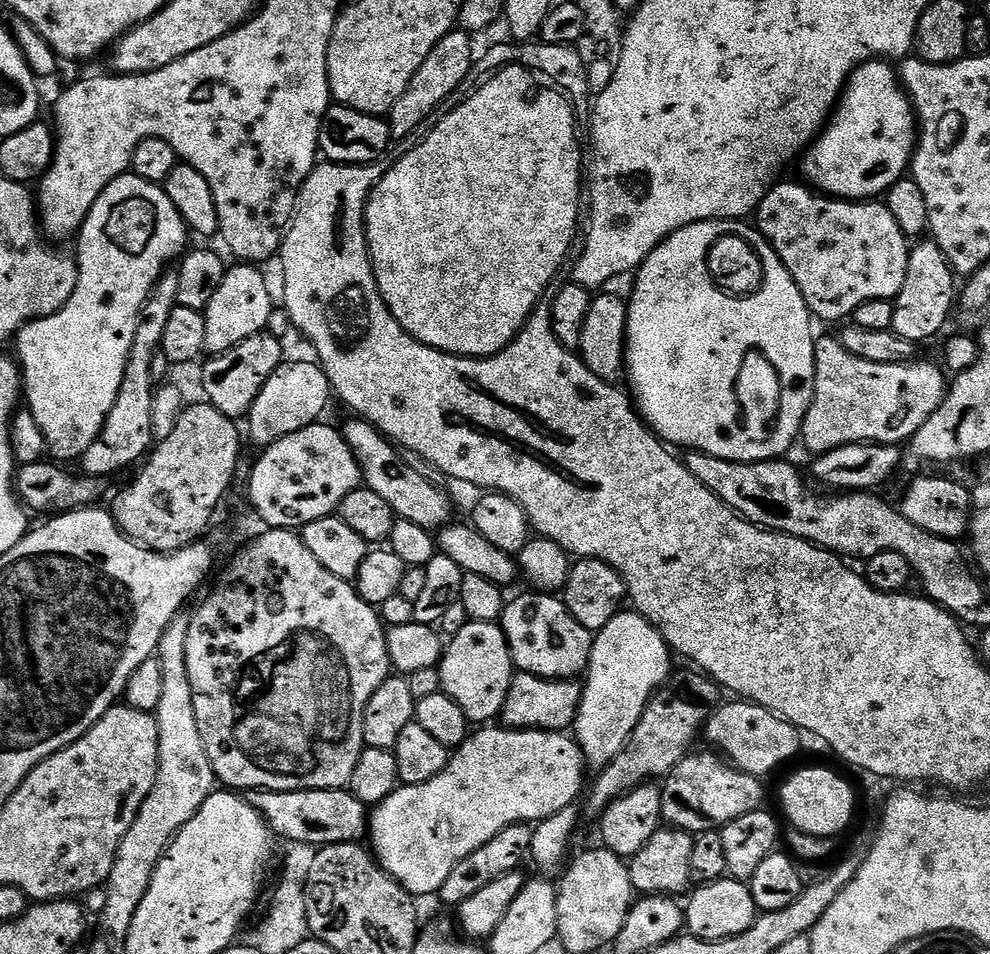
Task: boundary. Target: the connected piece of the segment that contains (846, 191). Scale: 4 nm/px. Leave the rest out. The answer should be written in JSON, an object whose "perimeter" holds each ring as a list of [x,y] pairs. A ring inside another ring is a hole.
{"perimeter":[[[877,58],[867,60],[861,68],[853,70],[824,131],[813,140],[811,148],[802,157],[803,179],[813,189],[842,200],[870,200],[883,197],[889,188],[905,179],[912,154],[916,151],[918,121],[916,110],[900,83],[897,69],[888,64],[891,63],[887,59]]]}

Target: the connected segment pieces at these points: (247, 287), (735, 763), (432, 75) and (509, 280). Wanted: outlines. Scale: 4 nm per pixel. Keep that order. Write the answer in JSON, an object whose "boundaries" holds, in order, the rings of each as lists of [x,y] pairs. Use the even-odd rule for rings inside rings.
{"boundaries":[[[[236,262],[225,271],[222,286],[210,298],[210,306],[203,310],[206,322],[205,353],[209,357],[230,350],[230,346],[238,346],[238,342],[246,342],[246,338],[254,338],[254,334],[265,331],[270,322],[270,314],[274,307],[272,292],[268,289],[268,280],[259,272],[252,262]]],[[[751,702],[721,703],[706,725],[706,737],[711,747],[734,768],[764,778],[767,772],[784,764],[800,748],[801,733],[788,720],[776,716],[760,704]]],[[[453,30],[440,39],[438,46],[434,46],[430,54],[426,54],[426,62],[422,62],[422,66],[418,66],[418,74],[410,78],[406,94],[402,94],[402,98],[398,98],[398,102],[394,102],[394,106],[388,111],[386,119],[388,128],[392,131],[393,141],[399,142],[407,136],[414,135],[419,130],[420,123],[436,107],[439,109],[444,100],[450,98],[450,94],[459,92],[465,87],[464,79],[472,72],[472,40],[473,37],[468,32]]],[[[519,62],[489,76],[492,77],[473,96],[469,95],[456,108],[445,111],[445,116],[417,148],[410,149],[393,168],[385,171],[372,189],[364,210],[372,272],[390,314],[394,314],[396,321],[418,342],[450,356],[497,356],[524,329],[524,323],[532,317],[538,301],[553,287],[552,279],[559,274],[572,248],[576,223],[580,220],[580,140],[576,137],[578,125],[568,97],[559,88],[541,82],[537,73]]]]}

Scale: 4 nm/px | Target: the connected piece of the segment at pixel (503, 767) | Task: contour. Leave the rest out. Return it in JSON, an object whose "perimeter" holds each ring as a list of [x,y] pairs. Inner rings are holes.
{"perimeter":[[[484,726],[479,730],[473,731],[468,739],[455,749],[448,757],[448,765],[442,770],[442,774],[438,774],[438,778],[430,778],[430,782],[422,782],[421,784],[406,784],[397,787],[395,792],[391,792],[382,803],[375,805],[370,812],[370,840],[372,836],[372,844],[370,843],[370,852],[377,864],[381,868],[387,870],[397,882],[402,885],[413,897],[420,896],[435,897],[440,891],[442,882],[446,882],[446,878],[450,878],[450,870],[454,870],[454,866],[458,866],[458,862],[462,862],[462,858],[466,858],[470,854],[474,854],[474,850],[478,850],[482,846],[486,846],[486,842],[490,842],[490,838],[494,838],[502,830],[506,830],[506,826],[511,824],[527,824],[539,822],[550,818],[554,814],[558,814],[558,810],[566,810],[571,807],[580,794],[585,791],[586,780],[584,784],[584,772],[586,773],[586,765],[584,755],[579,744],[567,731],[563,732],[543,732],[537,728],[505,728],[503,726]]]}

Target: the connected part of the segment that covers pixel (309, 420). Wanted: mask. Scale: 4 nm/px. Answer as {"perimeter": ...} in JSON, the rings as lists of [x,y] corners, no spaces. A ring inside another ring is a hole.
{"perimeter":[[[285,361],[267,379],[246,417],[250,436],[258,448],[268,447],[286,434],[296,433],[319,421],[330,398],[332,391],[329,378],[317,361]]]}

